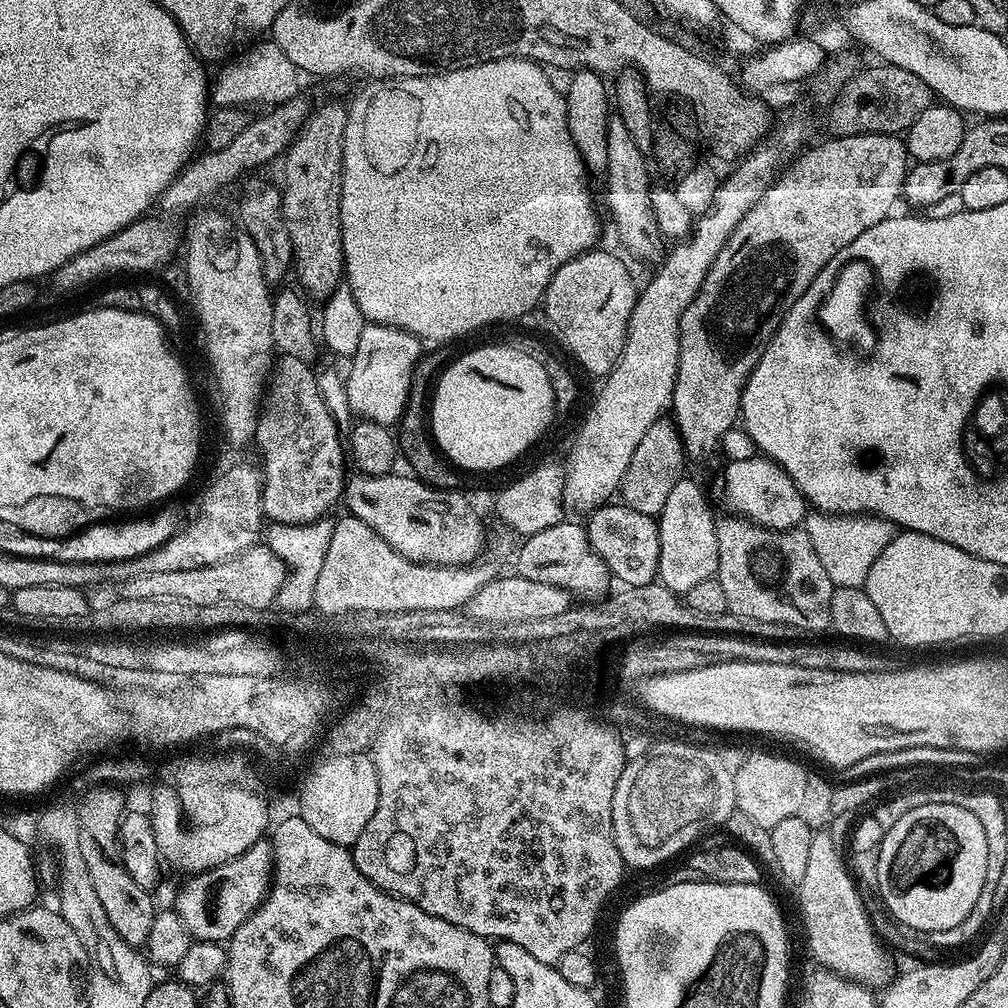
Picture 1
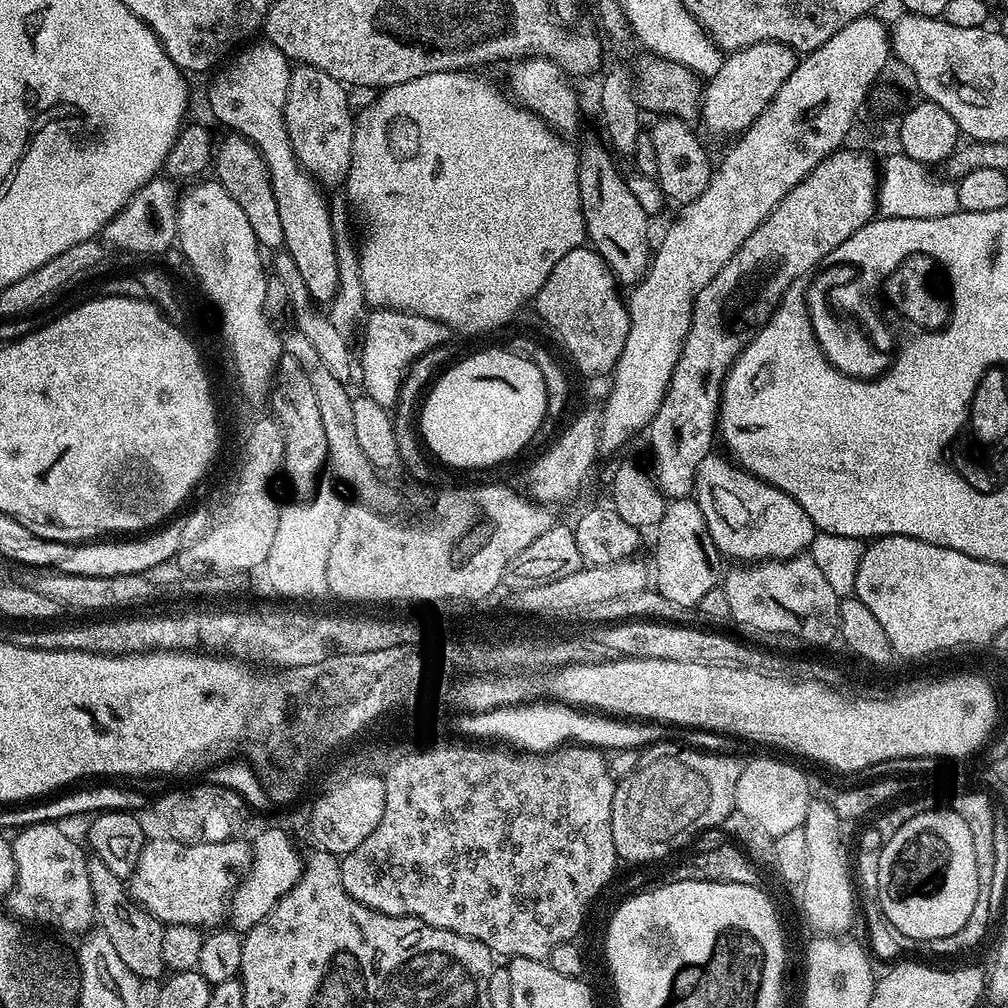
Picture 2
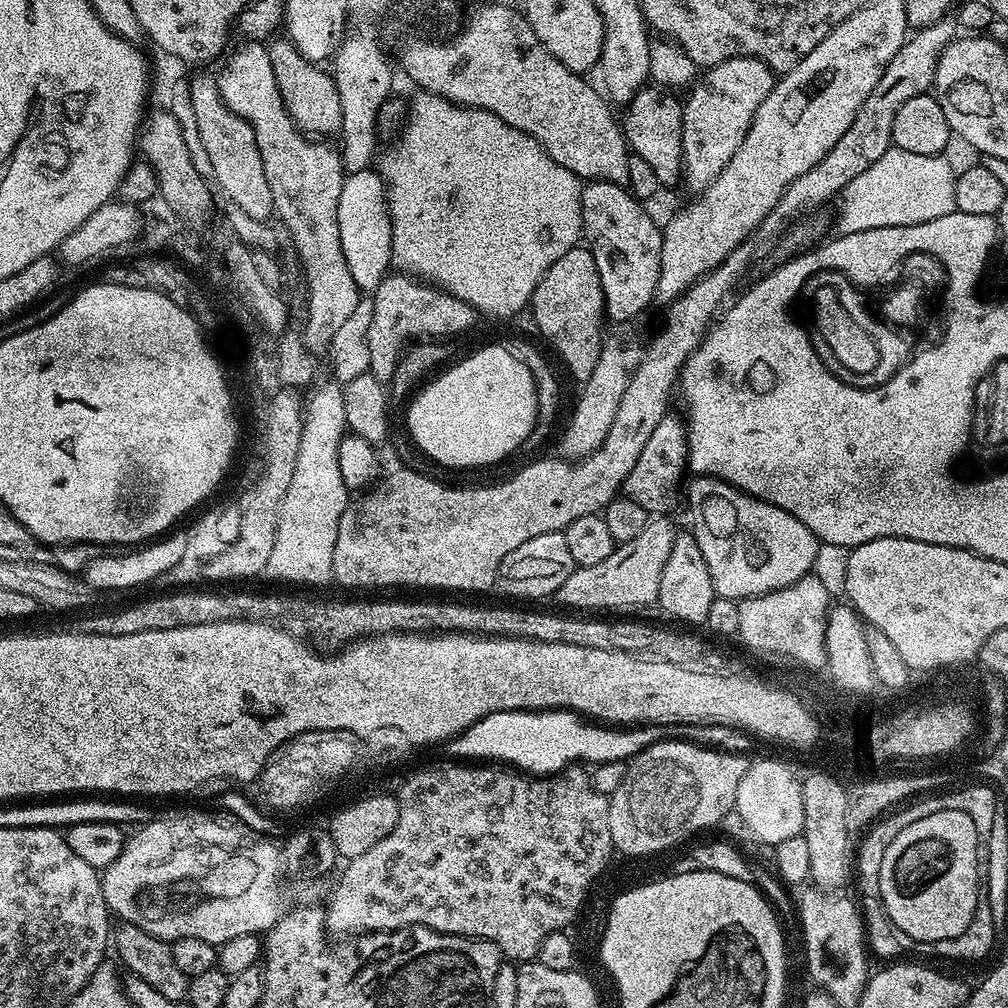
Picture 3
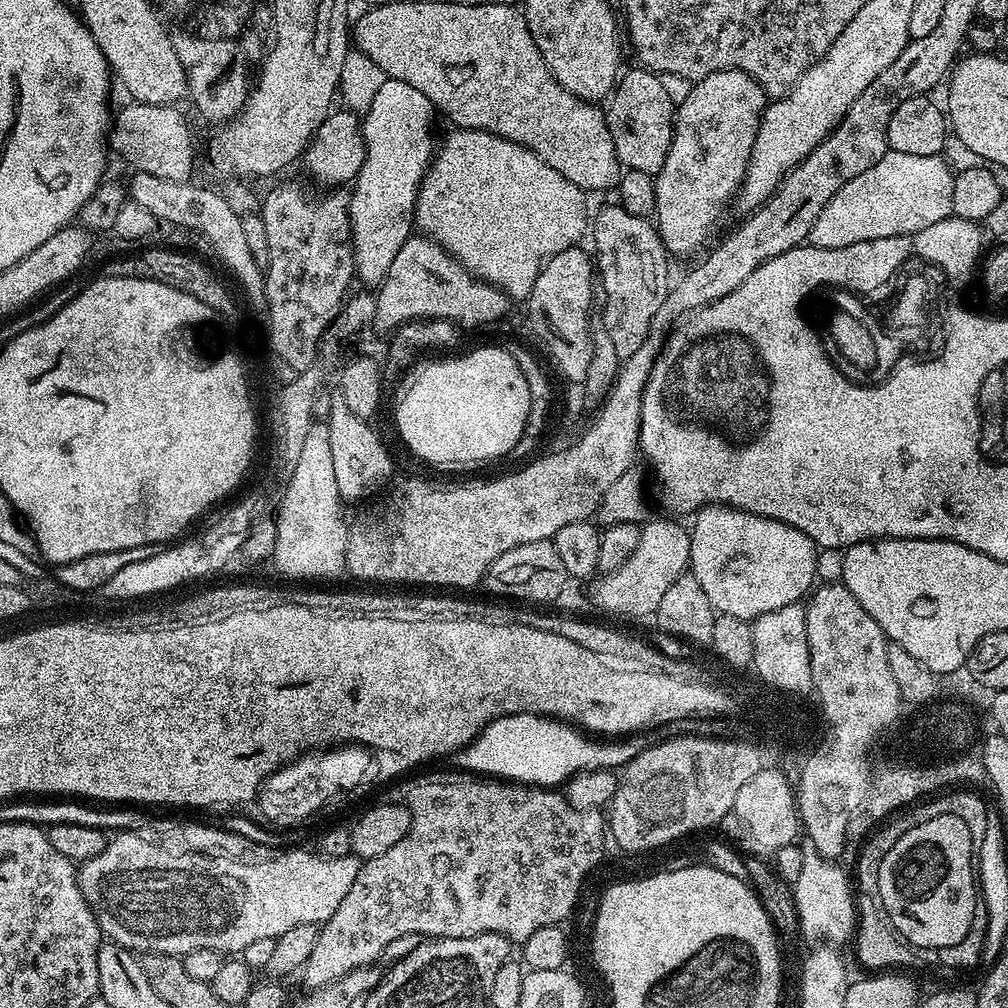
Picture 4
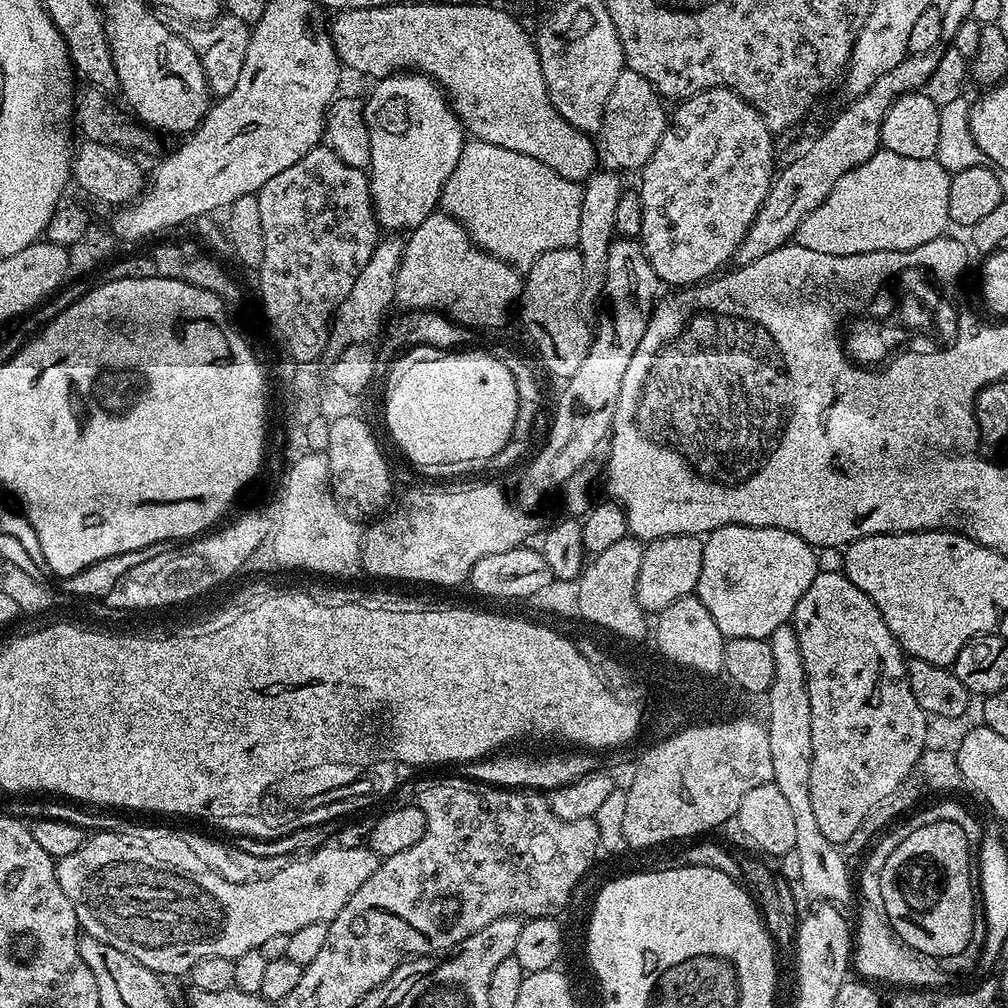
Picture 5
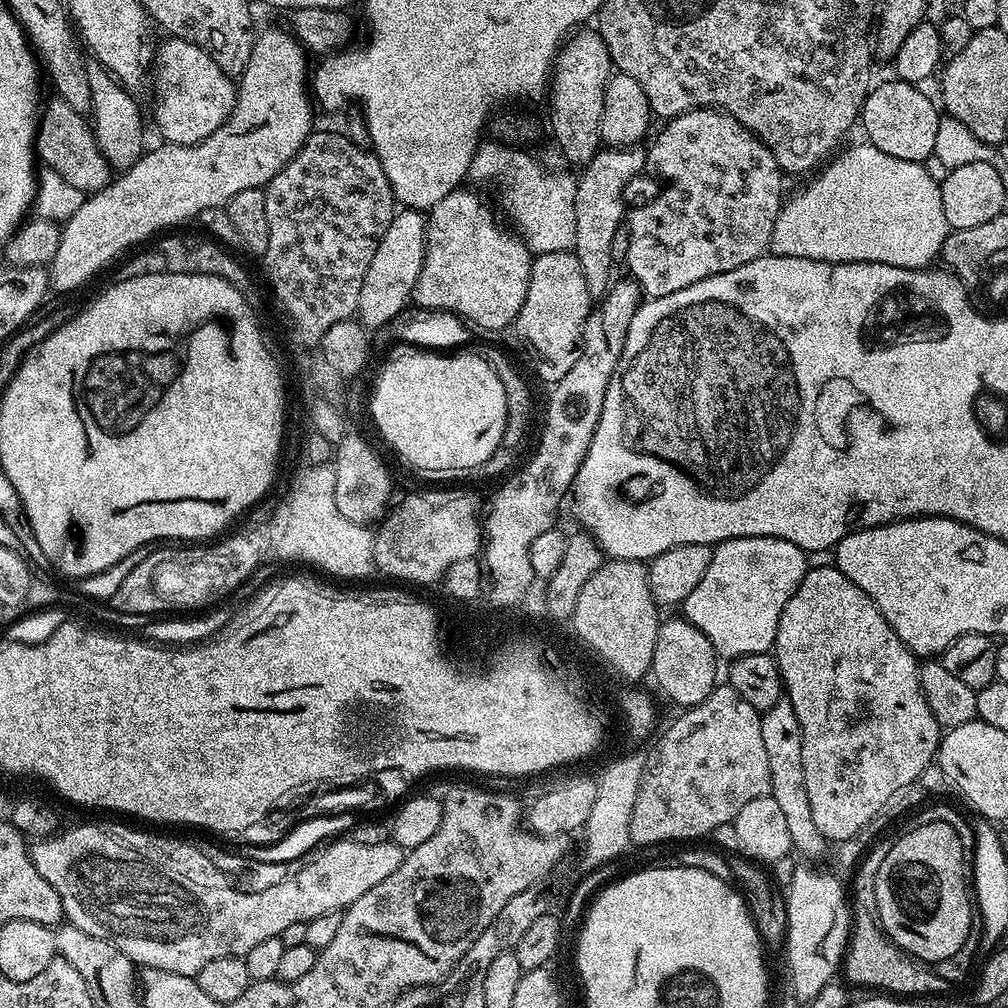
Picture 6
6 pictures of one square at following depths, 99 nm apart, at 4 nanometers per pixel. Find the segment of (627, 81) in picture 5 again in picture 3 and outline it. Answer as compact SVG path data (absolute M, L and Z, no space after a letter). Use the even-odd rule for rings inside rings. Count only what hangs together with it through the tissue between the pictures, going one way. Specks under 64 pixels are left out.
M645 86L636 93L635 100L627 105L625 112L628 113L622 116L622 127L629 149L653 168L654 174L662 186L679 185L684 170L684 151L682 150L682 114L684 110L681 101L679 99L676 101L672 96L675 95L671 91L661 90L656 86Z

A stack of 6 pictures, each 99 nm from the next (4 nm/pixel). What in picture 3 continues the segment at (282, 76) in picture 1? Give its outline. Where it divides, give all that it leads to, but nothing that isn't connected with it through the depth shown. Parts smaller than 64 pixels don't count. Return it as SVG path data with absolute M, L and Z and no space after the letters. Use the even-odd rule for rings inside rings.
M243 41L240 44L221 72L217 73L219 93L226 106L246 119L255 132L266 182L274 201L275 217L288 230L306 280L308 308L300 335L312 356L322 360L329 355L334 334L351 315L362 293L346 266L341 239L338 238L338 199L346 175L341 153L327 141L312 142L313 139L307 138L292 123L284 107L265 43ZM320 308L326 308L324 316L318 312Z

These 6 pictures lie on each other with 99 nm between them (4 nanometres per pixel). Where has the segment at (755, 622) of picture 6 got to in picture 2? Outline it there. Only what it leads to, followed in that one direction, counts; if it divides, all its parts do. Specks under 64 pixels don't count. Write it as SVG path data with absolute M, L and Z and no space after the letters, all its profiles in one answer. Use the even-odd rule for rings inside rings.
M716 455L702 458L696 468L694 499L702 510L702 516L706 518L706 526L710 526L710 538L714 538L714 546L718 546L721 557L728 559L729 556L732 562L759 562L788 560L791 556L807 553L811 549L812 539L818 534L810 514L806 514L806 510L802 510L802 506L798 506L798 502L794 502L788 492L770 486L765 480L759 480L754 474L733 463L727 455Z

